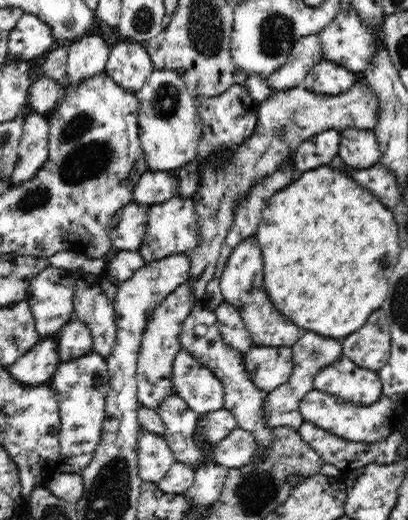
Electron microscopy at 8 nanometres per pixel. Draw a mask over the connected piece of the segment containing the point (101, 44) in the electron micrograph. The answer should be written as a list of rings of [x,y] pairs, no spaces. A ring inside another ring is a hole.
[[[86,35],[76,40],[68,48],[68,64],[65,80],[69,84],[78,84],[86,78],[105,73],[106,62],[111,47],[102,36]]]

